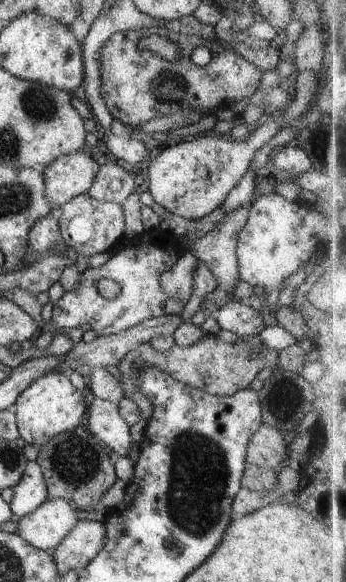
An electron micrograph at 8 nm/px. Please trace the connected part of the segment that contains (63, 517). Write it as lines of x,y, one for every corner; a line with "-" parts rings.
50,499
17,522
17,535
35,549
53,551
80,521
77,512
67,499

